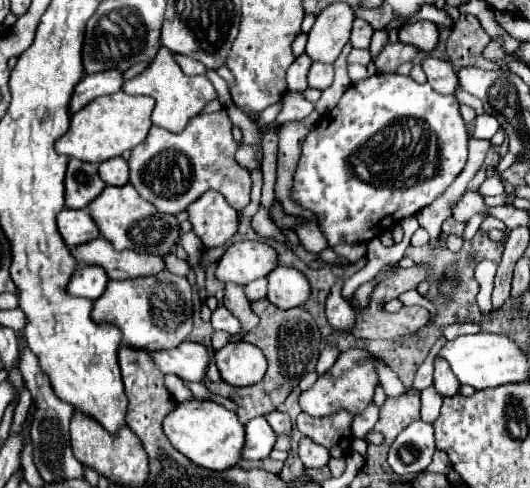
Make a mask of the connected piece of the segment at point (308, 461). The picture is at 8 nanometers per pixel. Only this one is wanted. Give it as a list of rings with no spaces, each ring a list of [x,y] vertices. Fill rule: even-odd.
[[[303,438],[299,442],[299,458],[305,468],[323,468],[329,460],[329,452],[323,446],[311,442],[309,438]]]

